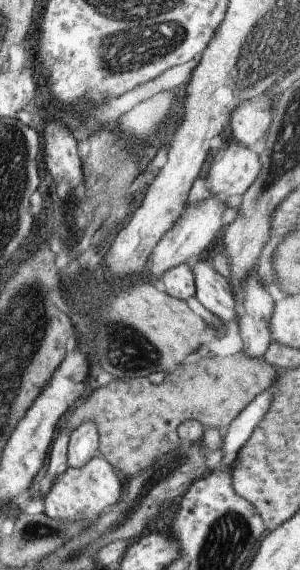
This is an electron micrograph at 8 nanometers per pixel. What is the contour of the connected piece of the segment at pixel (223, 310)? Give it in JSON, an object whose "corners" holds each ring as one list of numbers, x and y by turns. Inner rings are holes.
{"corners":[[208,257,198,259,191,272,193,273,196,301,206,311,216,315,224,324,237,321,238,316,234,311,237,298,235,298,231,284,210,267]]}

